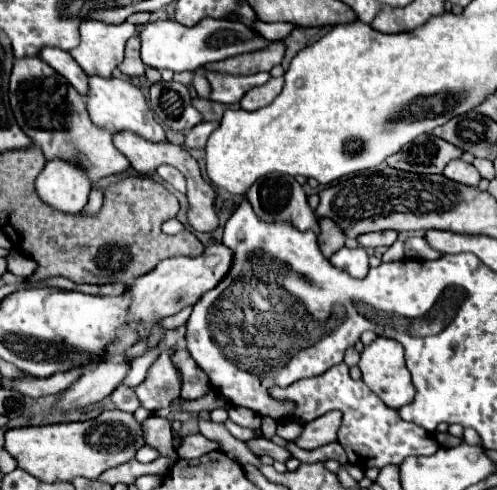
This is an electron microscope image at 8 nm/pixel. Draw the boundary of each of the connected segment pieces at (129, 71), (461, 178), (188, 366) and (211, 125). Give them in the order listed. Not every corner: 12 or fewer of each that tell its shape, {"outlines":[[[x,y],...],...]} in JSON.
{"outlines":[[[140,37],[126,45],[118,69],[128,77],[144,75]],[[454,159],[442,175],[468,187],[480,183],[476,167]],[[186,349],[172,357],[180,365],[182,399],[198,399],[210,391],[208,375]],[[202,121],[186,133],[188,149],[204,149],[218,121]]]}

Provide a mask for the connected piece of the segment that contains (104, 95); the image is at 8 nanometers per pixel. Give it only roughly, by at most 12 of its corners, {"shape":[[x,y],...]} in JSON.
{"shape":[[88,77],[86,109],[112,133],[166,139],[136,85]]}

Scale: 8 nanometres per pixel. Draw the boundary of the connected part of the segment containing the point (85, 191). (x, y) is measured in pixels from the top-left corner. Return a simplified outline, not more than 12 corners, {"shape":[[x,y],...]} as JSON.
{"shape":[[52,159],[36,179],[40,199],[80,213],[92,181],[86,171]]}

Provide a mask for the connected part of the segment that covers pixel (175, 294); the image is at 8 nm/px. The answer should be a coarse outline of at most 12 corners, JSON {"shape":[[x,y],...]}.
{"shape":[[232,249],[172,257],[126,291],[132,323],[154,325],[214,289]]}

